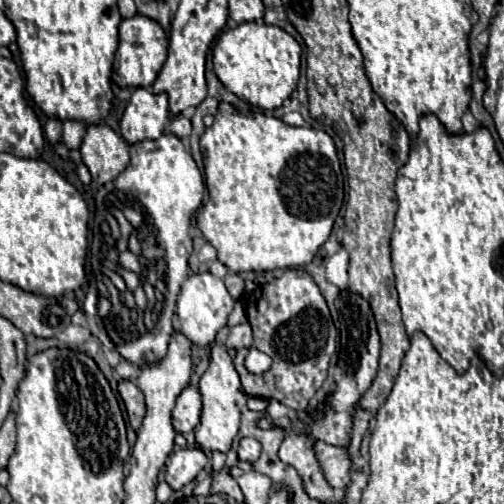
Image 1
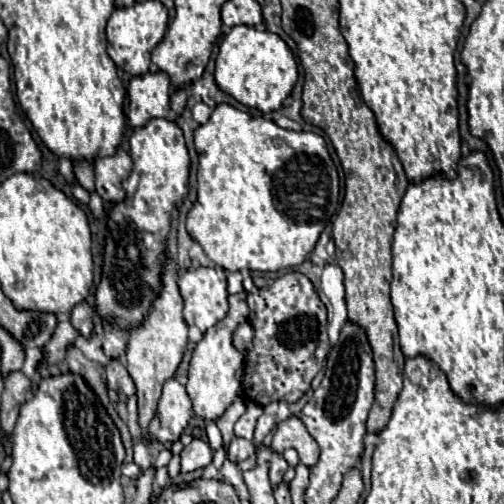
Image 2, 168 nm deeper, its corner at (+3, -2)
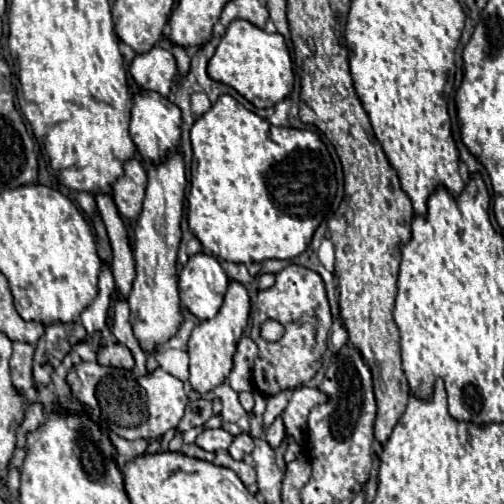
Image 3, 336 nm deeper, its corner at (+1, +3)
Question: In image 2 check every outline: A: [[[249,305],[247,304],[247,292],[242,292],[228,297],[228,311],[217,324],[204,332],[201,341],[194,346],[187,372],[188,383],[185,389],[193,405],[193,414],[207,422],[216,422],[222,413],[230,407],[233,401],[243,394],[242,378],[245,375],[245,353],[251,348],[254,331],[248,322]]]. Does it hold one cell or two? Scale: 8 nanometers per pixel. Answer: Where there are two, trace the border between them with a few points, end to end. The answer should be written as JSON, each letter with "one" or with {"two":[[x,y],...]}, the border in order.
{"A":{"two":[[246,323],[240,324],[232,334],[232,343],[244,354]]}}

